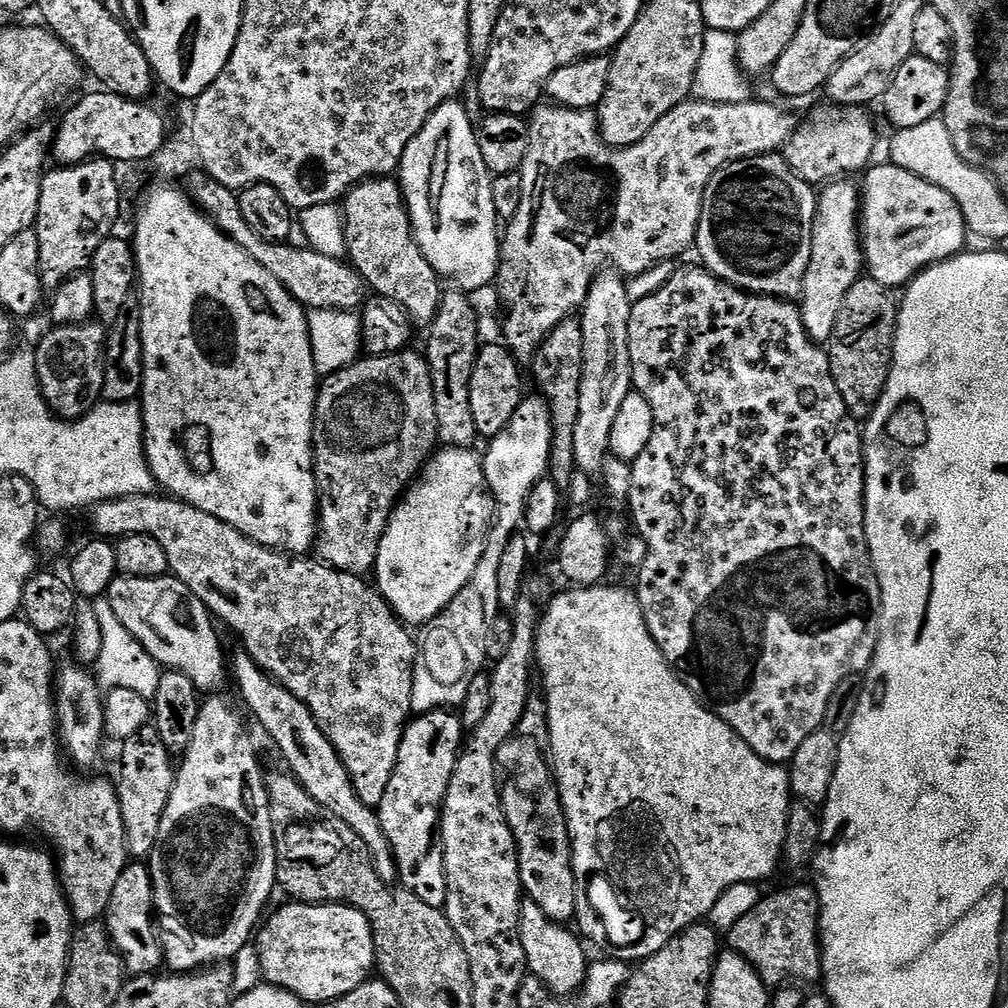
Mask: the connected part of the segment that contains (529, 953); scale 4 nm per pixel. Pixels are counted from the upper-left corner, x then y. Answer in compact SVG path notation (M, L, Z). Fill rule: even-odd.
M531 898L520 906L520 941L524 963L533 976L540 976L549 993L556 998L568 998L577 993L587 976L590 956L584 953L580 940L559 920L551 920Z

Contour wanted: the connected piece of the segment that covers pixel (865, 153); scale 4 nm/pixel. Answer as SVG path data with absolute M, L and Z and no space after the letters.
M831 102L825 103L825 108L816 108L808 116L808 121L801 123L792 136L785 142L782 155L807 184L823 186L831 181L847 177L848 172L863 173L873 163L872 155L876 152L876 128L872 125L872 116L864 106L837 106Z

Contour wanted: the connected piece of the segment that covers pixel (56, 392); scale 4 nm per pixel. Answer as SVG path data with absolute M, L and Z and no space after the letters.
M83 322L52 326L49 329L41 338L40 345L34 348L40 393L61 420L79 420L101 403L104 394L106 328L99 322Z

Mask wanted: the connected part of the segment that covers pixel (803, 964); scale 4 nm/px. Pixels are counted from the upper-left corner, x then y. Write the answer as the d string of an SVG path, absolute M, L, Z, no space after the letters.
M811 883L780 888L773 896L764 896L749 912L744 912L732 924L726 944L733 952L752 963L752 969L769 986L784 986L789 982L812 984L821 979L824 967L820 961L820 899Z

